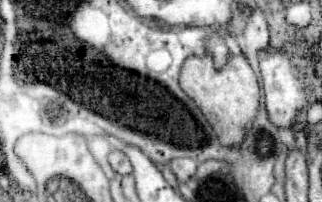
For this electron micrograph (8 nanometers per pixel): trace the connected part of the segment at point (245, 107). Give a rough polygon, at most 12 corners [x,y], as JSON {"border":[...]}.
{"border":[[190,55],[182,91],[222,145],[240,145],[258,111],[258,79],[246,55],[222,69]]}

